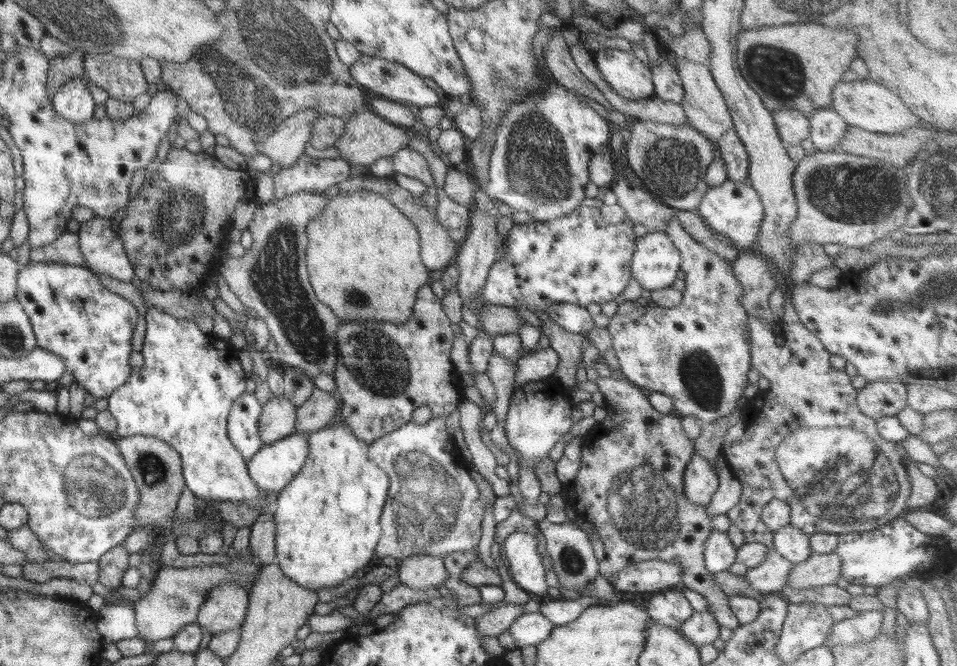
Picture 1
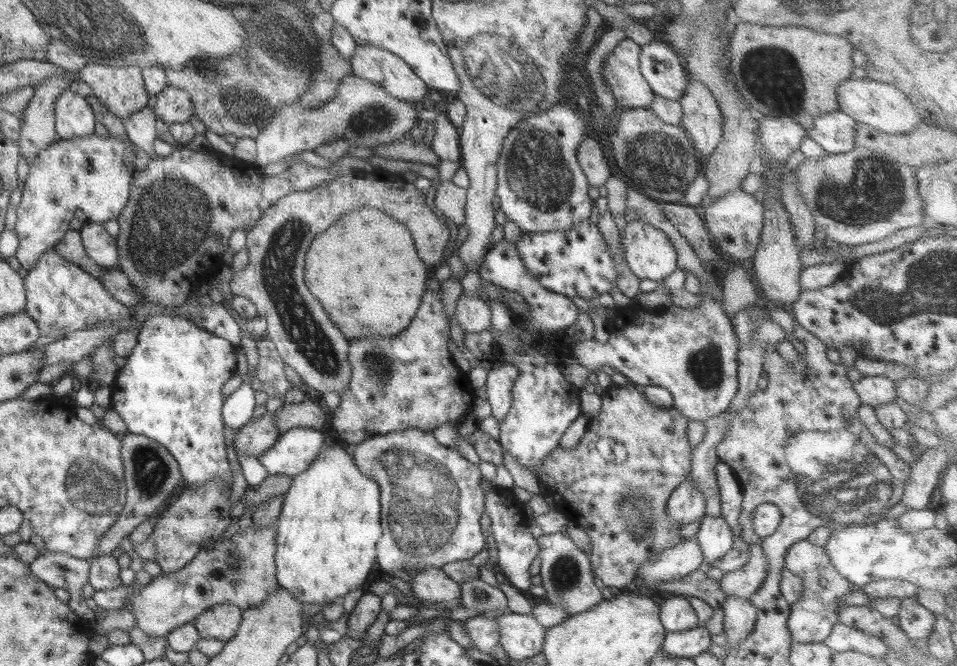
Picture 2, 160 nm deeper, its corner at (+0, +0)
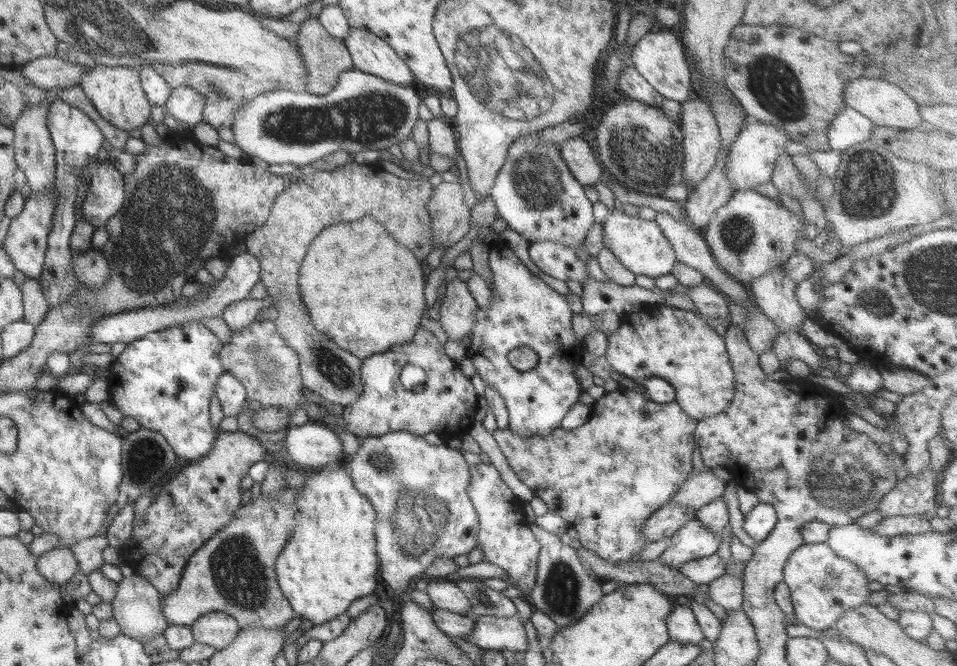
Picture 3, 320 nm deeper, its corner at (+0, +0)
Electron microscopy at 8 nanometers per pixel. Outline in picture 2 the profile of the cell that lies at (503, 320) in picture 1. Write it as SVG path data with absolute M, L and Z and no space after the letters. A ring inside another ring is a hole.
M461 293L456 302L455 317L465 332L479 333L491 328L491 310L485 298Z

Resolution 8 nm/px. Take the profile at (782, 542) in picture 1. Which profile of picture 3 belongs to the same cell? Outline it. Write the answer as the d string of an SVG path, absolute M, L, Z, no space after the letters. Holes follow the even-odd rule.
M827 543L806 544L797 548L783 568L783 581L791 592L796 618L814 630L825 631L847 610L859 609L867 604L873 592L868 589L869 578L857 564L841 557Z

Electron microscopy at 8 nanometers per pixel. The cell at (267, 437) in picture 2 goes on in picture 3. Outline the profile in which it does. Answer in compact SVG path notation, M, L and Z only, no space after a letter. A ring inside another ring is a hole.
M221 431L220 433L218 433L218 438L214 440L214 445L211 446L211 449L204 456L202 456L202 458L187 463L186 466L184 466L182 470L180 470L180 472L178 472L178 474L174 476L174 478L170 478L170 480L168 480L166 484L162 484L162 486L160 486L160 492L158 492L158 496L152 497L152 505L148 506L146 514L144 514L144 516L139 519L135 518L133 520L133 527L130 536L128 537L128 540L126 540L126 542L123 544L122 550L125 558L128 559L128 562L130 563L134 572L142 578L147 578L148 582L150 582L150 584L152 584L152 586L154 586L154 588L158 590L161 596L174 592L178 588L182 571L184 570L184 567L186 566L186 563L188 562L190 556L192 556L192 554L194 554L194 552L196 552L196 550L198 550L198 548L200 548L211 536L214 536L218 531L221 531L224 526L226 526L226 524L228 524L230 520L232 520L232 517L234 516L234 513L236 513L236 510L240 508L240 502L243 495L240 490L240 479L243 476L246 476L252 464L266 463L269 456L270 453L261 446L256 438L254 439L252 438L252 436L248 436L244 432L237 431L230 433Z

